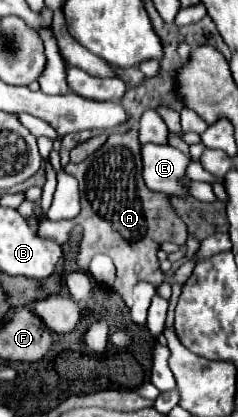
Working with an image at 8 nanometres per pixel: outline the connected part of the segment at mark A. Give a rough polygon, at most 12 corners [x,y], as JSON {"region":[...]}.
{"region":[[133,129],[71,151],[83,223],[77,265],[109,255],[113,291],[165,273],[161,243],[187,241],[165,195],[147,189]]}

